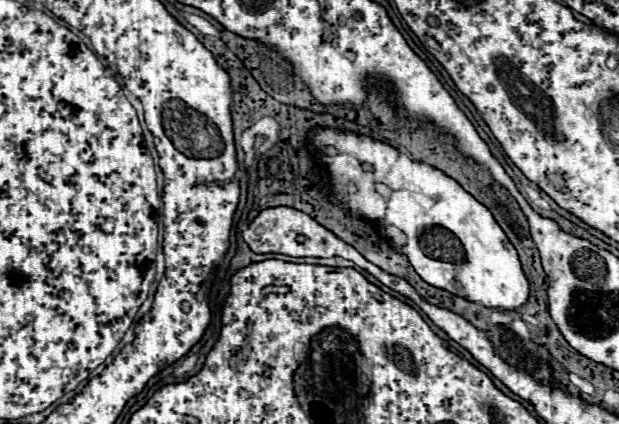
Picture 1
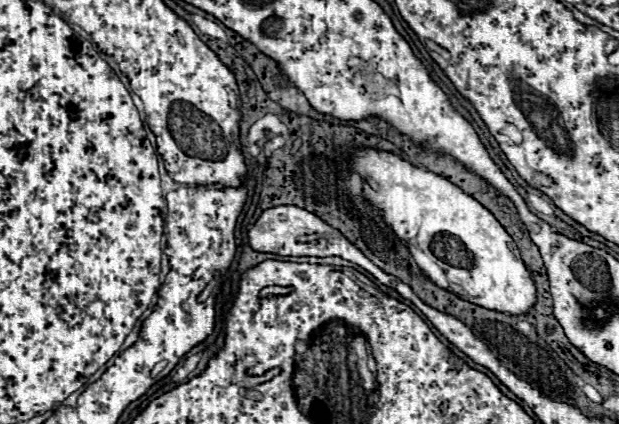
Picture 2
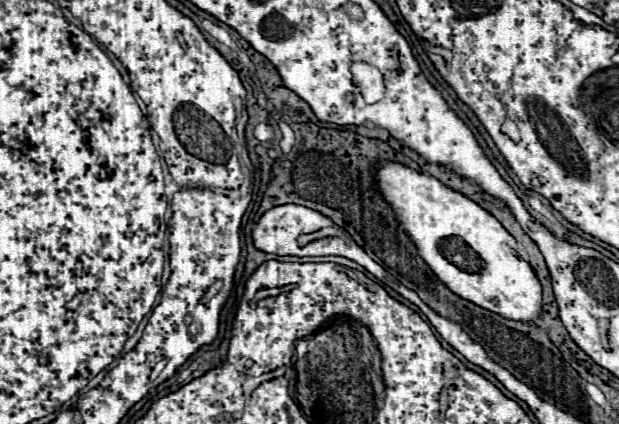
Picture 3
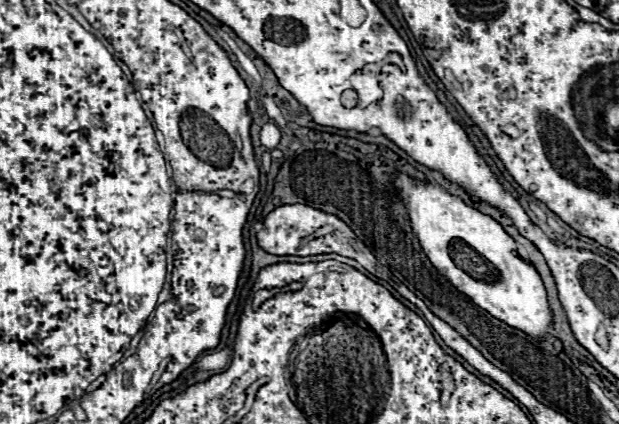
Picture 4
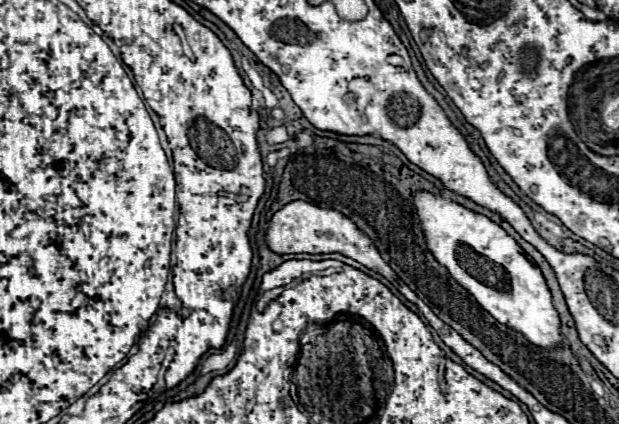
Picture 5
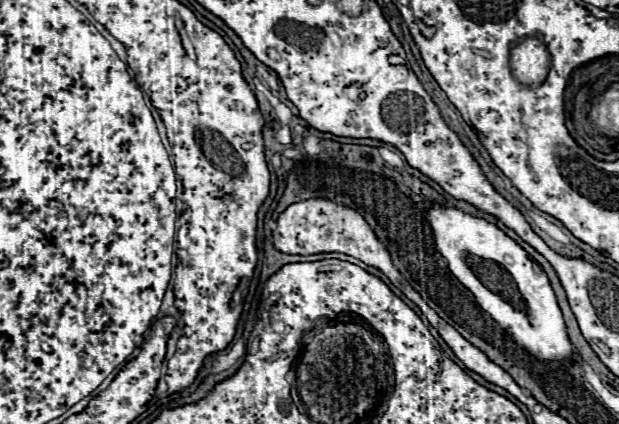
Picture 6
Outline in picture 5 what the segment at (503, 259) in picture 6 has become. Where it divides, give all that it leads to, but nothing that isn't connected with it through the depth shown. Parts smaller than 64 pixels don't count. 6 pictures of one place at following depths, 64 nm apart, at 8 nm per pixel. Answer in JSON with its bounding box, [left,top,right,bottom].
[414,192,562,348]

